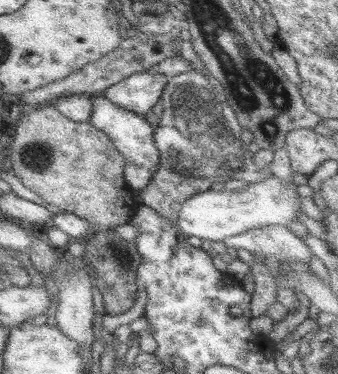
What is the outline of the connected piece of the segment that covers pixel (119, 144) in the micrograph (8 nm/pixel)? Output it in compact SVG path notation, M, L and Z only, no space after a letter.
M96 94L90 98L92 107L87 121L92 127L99 129L100 133L104 133L116 151L124 158L123 178L130 189L141 190L151 180L159 162L158 150L152 140L153 128L146 122L144 116L119 108L102 95Z

